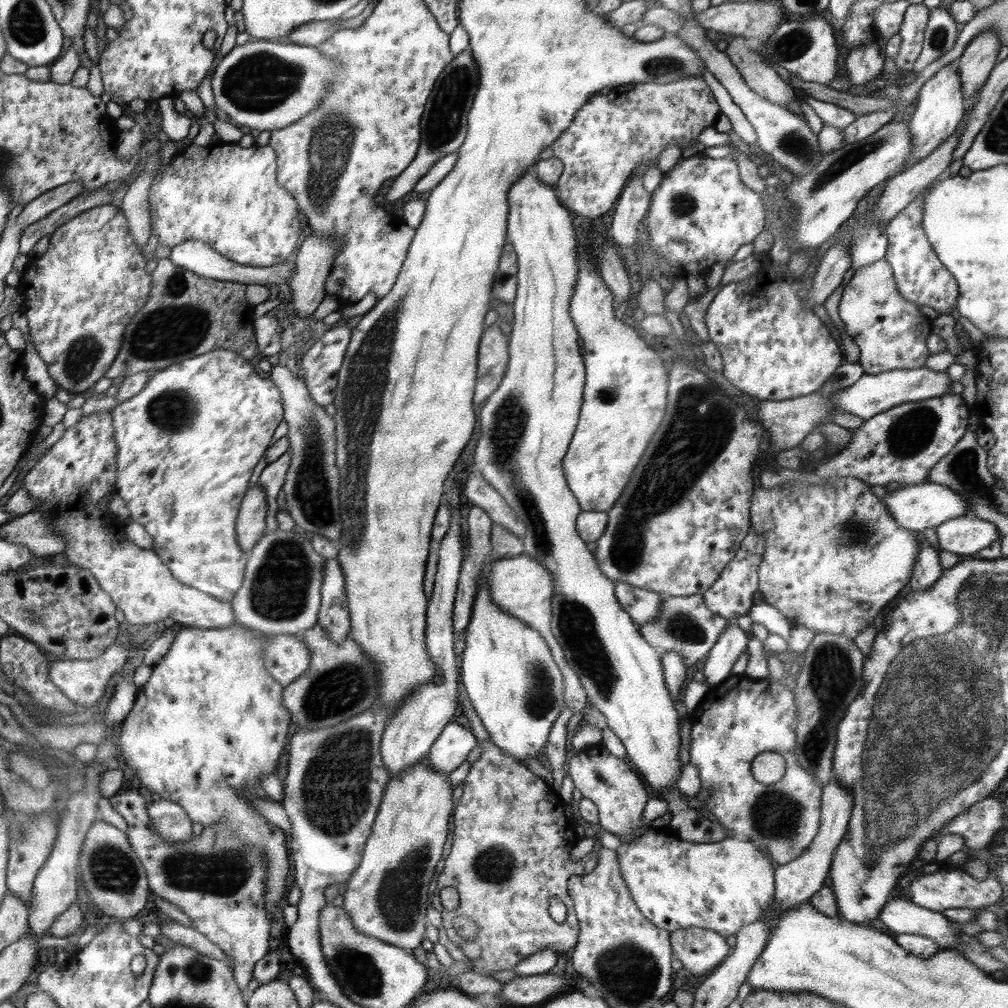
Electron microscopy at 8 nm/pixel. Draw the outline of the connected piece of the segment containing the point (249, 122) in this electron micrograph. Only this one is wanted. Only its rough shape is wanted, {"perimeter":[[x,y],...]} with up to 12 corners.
{"perimeter":[[249,40],[211,78],[237,126],[280,130],[320,105],[338,65]]}

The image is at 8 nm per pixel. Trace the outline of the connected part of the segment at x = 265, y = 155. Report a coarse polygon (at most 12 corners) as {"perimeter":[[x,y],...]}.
{"perimeter":[[193,142],[154,171],[162,246],[283,263],[296,199],[273,148]]}

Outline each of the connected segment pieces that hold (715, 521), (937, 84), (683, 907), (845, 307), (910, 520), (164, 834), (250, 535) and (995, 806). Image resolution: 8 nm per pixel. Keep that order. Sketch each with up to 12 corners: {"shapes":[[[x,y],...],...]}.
{"shapes":[[[676,352],[664,418],[593,552],[610,580],[703,594],[751,528],[746,408]],[[957,63],[918,90],[902,171],[956,132],[965,116]],[[650,826],[615,854],[638,911],[726,939],[774,899],[764,850]],[[885,258],[838,305],[867,374],[925,367],[932,324]],[[908,484],[883,502],[902,528],[936,529],[968,516],[951,488]],[[176,802],[148,804],[152,830],[163,842],[193,836],[192,820]],[[259,486],[244,494],[236,542],[246,556],[266,532],[268,504]],[[988,796],[933,835],[981,850],[1004,828],[1004,803]]]}

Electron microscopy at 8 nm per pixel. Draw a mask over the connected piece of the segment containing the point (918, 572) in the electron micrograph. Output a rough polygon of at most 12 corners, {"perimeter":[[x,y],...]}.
{"perimeter":[[924,542],[910,588],[931,587],[942,570],[939,551]]}

